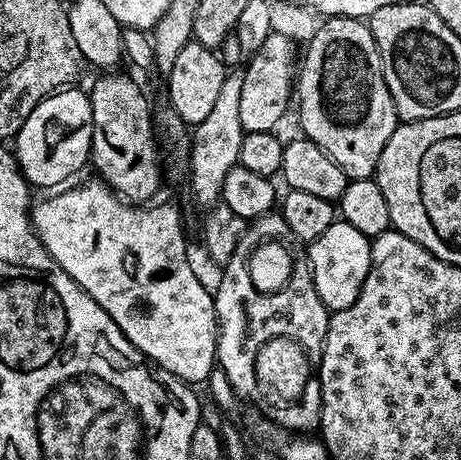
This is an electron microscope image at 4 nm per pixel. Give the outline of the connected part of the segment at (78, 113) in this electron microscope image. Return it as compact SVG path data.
M66 86L52 96L43 98L21 124L16 134L17 167L34 189L53 190L64 185L84 164L88 165L93 151L93 119L88 91Z

